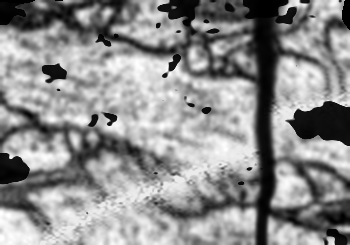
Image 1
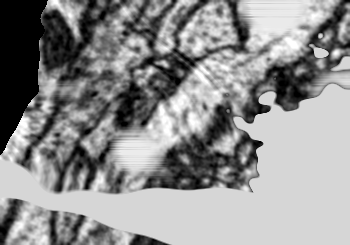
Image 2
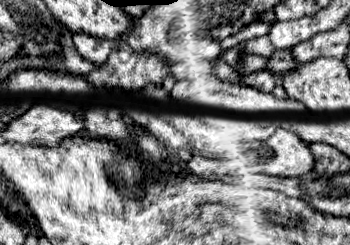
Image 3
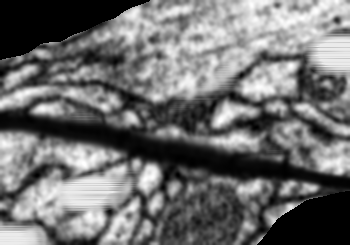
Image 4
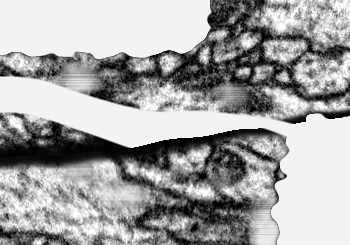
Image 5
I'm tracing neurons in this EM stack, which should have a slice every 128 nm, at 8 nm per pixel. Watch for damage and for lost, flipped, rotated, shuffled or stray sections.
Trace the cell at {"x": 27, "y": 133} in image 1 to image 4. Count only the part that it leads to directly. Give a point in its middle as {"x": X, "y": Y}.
{"x": 267, "y": 79}

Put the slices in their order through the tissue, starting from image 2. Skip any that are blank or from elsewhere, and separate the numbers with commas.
2, 5, 4, 3, 1

